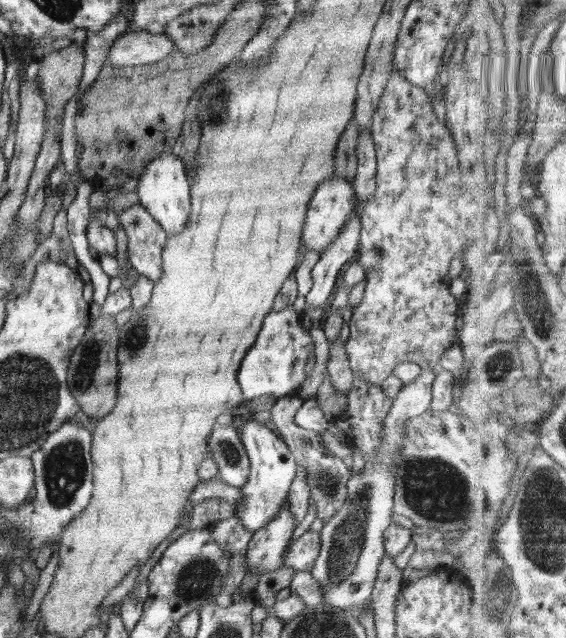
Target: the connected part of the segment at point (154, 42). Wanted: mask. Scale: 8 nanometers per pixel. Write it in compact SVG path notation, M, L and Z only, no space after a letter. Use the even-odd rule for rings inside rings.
M147 30L124 32L110 45L104 65L136 67L167 60L172 51L179 50L176 42L165 33L151 34Z

